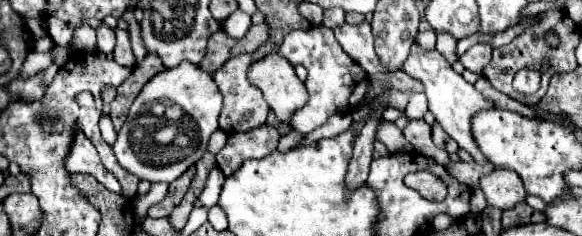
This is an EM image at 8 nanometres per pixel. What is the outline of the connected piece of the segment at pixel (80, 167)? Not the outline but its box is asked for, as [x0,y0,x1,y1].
[66,133,120,193]

